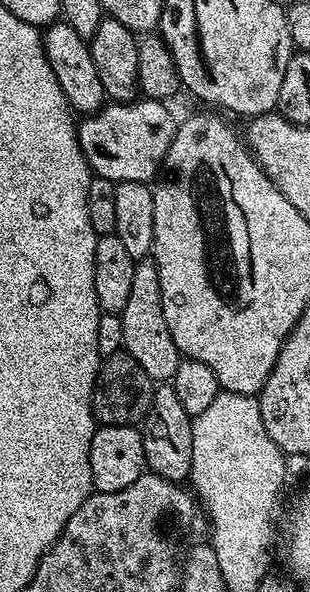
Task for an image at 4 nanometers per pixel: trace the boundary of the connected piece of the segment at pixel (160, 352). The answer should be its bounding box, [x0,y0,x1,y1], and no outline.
[120,258,183,381]

